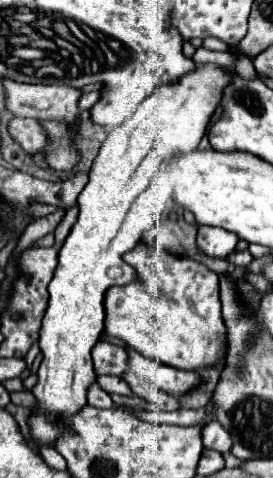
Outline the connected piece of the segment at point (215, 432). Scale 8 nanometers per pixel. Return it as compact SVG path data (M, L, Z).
M208 423L202 427L202 445L204 449L212 449L218 453L228 453L232 449L232 439L228 437L228 431L220 423Z

